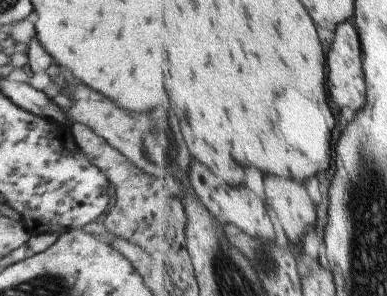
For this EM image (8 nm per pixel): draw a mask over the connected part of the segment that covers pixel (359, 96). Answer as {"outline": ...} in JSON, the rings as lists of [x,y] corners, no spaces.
{"outline":[[[353,23],[339,29],[329,55],[329,89],[341,107],[361,111],[367,105],[361,35]]]}

